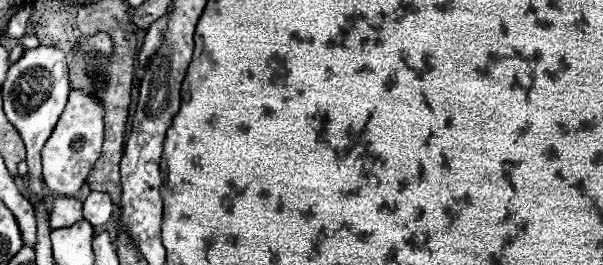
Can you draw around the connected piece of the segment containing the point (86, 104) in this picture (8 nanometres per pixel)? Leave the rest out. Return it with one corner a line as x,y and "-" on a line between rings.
72,90
68,104
48,138
48,142
42,148
42,176
46,186
62,196
74,196
88,172
92,170
94,162
100,158
102,140
104,140
104,108
100,102
92,96
86,96
82,90

